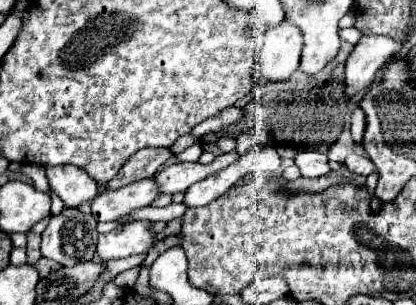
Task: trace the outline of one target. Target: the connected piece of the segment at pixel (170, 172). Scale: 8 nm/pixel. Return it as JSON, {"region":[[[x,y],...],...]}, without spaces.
{"region":[[[231,152],[231,154],[219,154],[211,164],[199,164],[199,162],[179,162],[179,164],[171,164],[167,168],[163,168],[161,172],[157,172],[153,176],[157,188],[161,194],[175,194],[175,192],[185,192],[191,184],[205,180],[207,176],[219,172],[221,168],[229,166],[231,162],[235,162],[239,158],[239,154]]]}

